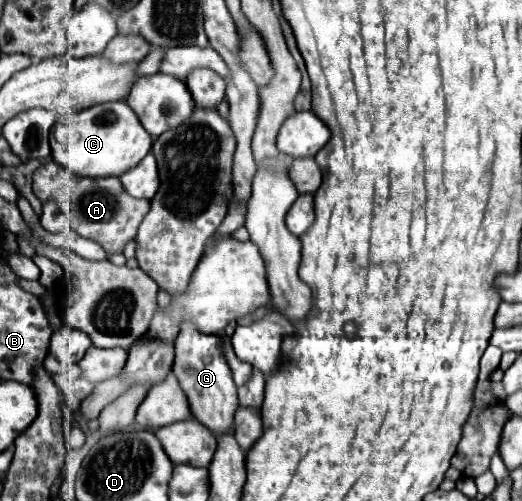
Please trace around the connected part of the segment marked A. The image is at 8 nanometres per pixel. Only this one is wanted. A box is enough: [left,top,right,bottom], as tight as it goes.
[34,161,150,253]

